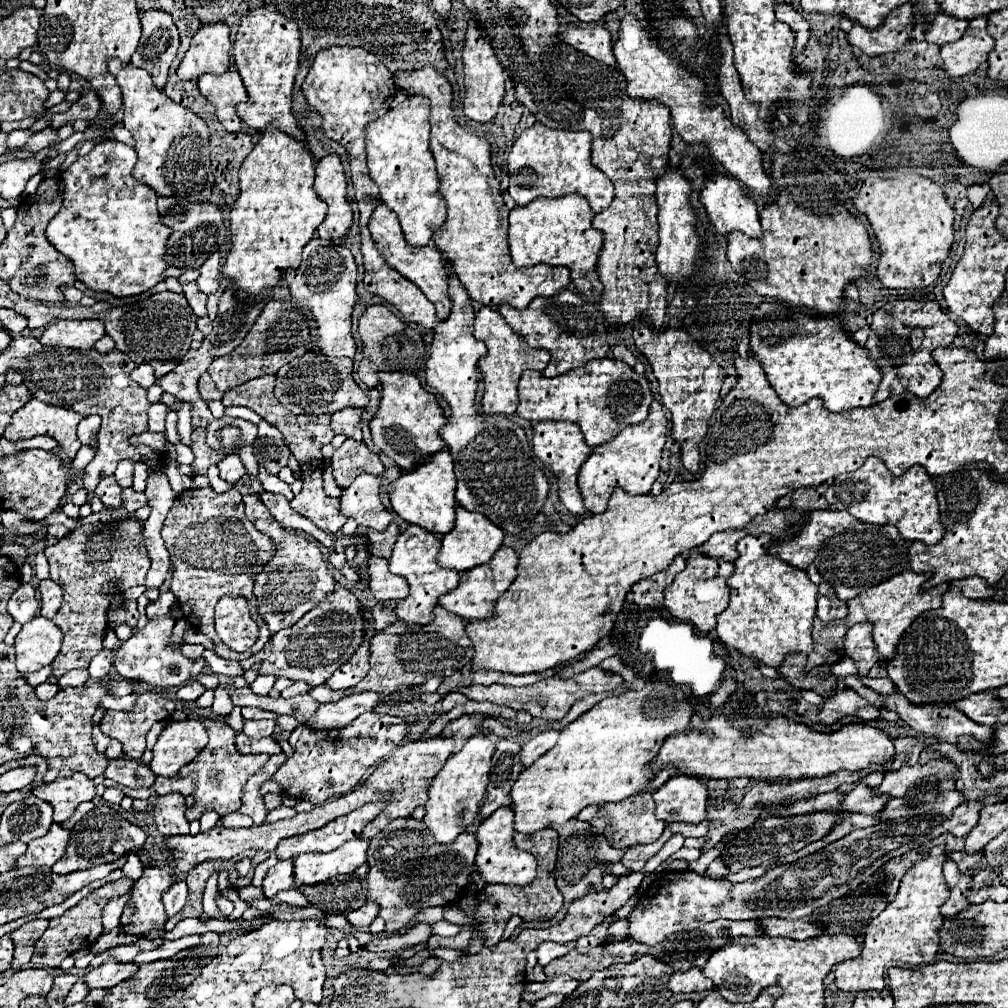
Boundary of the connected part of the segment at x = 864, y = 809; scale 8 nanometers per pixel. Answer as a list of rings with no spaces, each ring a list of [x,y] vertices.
[[[860,782],[846,798],[844,802],[838,806],[838,808],[848,808],[848,812],[856,814],[856,812],[862,812],[862,814],[876,814],[876,812],[882,812],[884,806],[888,804],[890,796],[878,796],[874,792],[874,788],[866,786],[864,782]]]

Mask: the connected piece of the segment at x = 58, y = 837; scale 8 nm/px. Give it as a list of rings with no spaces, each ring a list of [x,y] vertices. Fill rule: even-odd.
[[[52,824],[52,828],[48,830],[46,836],[42,836],[40,840],[30,840],[26,854],[16,860],[16,866],[18,868],[26,868],[26,866],[52,868],[64,856],[68,836],[70,836],[68,830],[64,830],[58,824]]]

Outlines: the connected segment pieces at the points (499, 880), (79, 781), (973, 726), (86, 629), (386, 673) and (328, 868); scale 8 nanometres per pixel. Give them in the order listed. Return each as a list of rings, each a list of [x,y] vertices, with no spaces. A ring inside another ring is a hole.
[[[500,808],[488,820],[484,820],[476,832],[478,838],[478,854],[476,864],[480,868],[480,876],[488,884],[514,884],[526,886],[536,878],[536,858],[530,852],[522,852],[514,846],[514,810]]]
[[[76,772],[70,778],[56,778],[50,784],[36,786],[32,790],[32,796],[38,796],[44,802],[52,804],[56,812],[56,822],[60,824],[74,814],[78,804],[92,800],[96,796],[96,786],[86,774]]]
[[[900,692],[884,696],[884,708],[896,712],[900,720],[916,732],[934,736],[948,744],[956,744],[956,740],[968,732],[972,732],[976,740],[988,740],[988,736],[992,736],[990,726],[972,722],[964,712],[954,710],[952,706],[914,706]]]
[[[130,516],[124,522],[106,524],[98,530],[94,526],[78,526],[74,532],[64,536],[60,544],[48,546],[44,550],[50,564],[50,578],[62,586],[64,602],[56,612],[52,622],[62,630],[64,642],[62,650],[52,662],[52,676],[60,678],[72,668],[88,668],[90,660],[102,650],[102,640],[108,630],[106,612],[108,596],[100,590],[108,580],[120,582],[120,592],[144,584],[146,572],[150,568],[150,558],[142,544],[142,524]]]
[[[442,606],[434,608],[434,622],[424,628],[408,628],[406,624],[390,624],[382,632],[376,632],[370,640],[372,644],[372,660],[370,660],[370,672],[368,676],[348,690],[332,690],[326,684],[312,688],[308,694],[316,696],[320,702],[338,702],[344,696],[360,694],[360,692],[392,692],[392,688],[404,688],[404,684],[420,684],[422,680],[428,680],[432,676],[452,676],[462,666],[466,666],[474,656],[474,646],[470,638],[466,636],[466,620],[458,614],[452,614],[444,610]]]
[[[354,838],[328,854],[300,854],[294,860],[296,886],[314,886],[328,882],[330,878],[336,878],[340,874],[352,874],[360,864],[366,862],[368,844],[368,840]]]

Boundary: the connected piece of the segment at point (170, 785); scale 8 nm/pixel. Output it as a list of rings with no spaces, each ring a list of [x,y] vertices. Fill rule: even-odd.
[[[204,720],[202,724],[206,726],[208,736],[210,736],[210,742],[204,748],[204,752],[200,752],[196,760],[186,764],[174,778],[156,778],[156,784],[152,786],[158,796],[172,794],[172,792],[180,792],[182,796],[192,796],[194,804],[186,810],[188,820],[198,820],[204,814],[204,810],[214,810],[220,816],[228,816],[240,810],[242,788],[246,780],[254,776],[258,770],[262,770],[268,760],[266,754],[260,754],[258,758],[240,756],[234,748],[234,730],[228,724],[218,722],[218,720]]]

